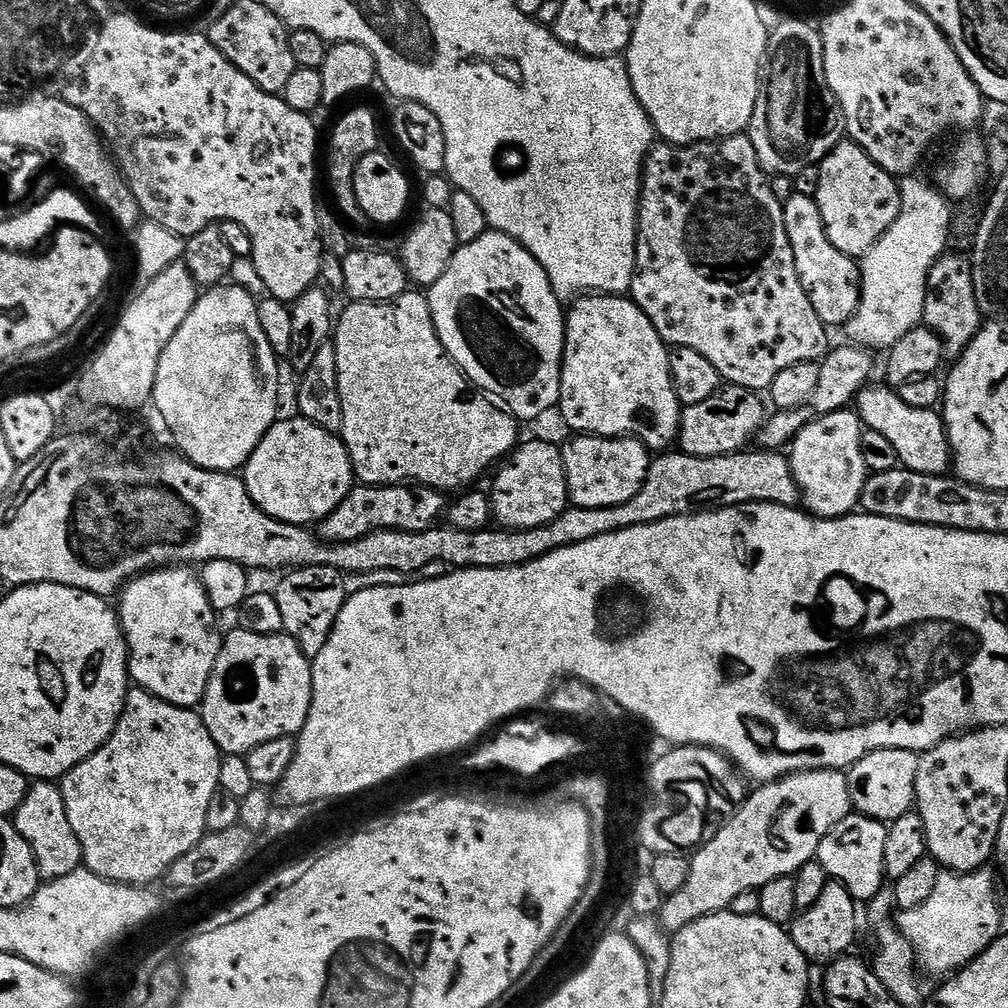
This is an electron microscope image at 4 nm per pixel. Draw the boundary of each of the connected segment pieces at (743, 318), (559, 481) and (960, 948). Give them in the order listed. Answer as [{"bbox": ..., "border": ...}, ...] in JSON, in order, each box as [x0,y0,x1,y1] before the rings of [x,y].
[{"bbox":[630,134,830,390],"border":[[[747,134],[739,136],[727,136],[725,140],[707,140],[704,144],[670,144],[667,142],[657,142],[653,144],[648,151],[648,158],[644,161],[644,178],[642,181],[642,191],[640,194],[640,214],[638,217],[638,231],[636,233],[636,273],[632,279],[632,287],[630,289],[630,298],[644,311],[646,318],[650,318],[650,322],[658,330],[660,337],[664,339],[664,343],[672,348],[685,348],[686,350],[698,350],[698,354],[702,354],[702,358],[708,359],[714,366],[714,370],[718,370],[721,381],[727,382],[729,385],[738,388],[751,388],[753,390],[771,389],[774,378],[778,378],[778,374],[782,374],[782,370],[787,370],[790,366],[798,366],[798,362],[817,362],[823,361],[824,357],[830,351],[830,343],[828,344],[829,325],[822,322],[822,318],[818,318],[818,313],[814,310],[814,306],[810,306],[810,298],[806,294],[806,290],[802,286],[802,282],[798,278],[798,270],[794,262],[794,250],[790,246],[790,238],[786,234],[786,222],[784,221],[784,205],[781,197],[776,197],[774,189],[768,185],[769,177],[758,162],[758,154],[754,154],[754,142],[750,142]]]},{"bbox":[490,440,570,530],"border":[[[532,440],[523,444],[499,465],[500,473],[490,487],[492,515],[502,528],[530,530],[546,526],[570,507],[563,451],[548,440]]]},{"bbox":[896,867,1002,978],"border":[[[982,867],[976,872],[941,871],[938,886],[918,910],[897,911],[896,924],[913,946],[916,963],[925,972],[944,978],[964,968],[1002,935],[996,876]]]}]

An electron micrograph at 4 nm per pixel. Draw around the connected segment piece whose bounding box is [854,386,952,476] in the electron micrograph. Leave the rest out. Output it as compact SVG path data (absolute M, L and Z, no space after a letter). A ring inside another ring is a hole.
M869 386L861 390L860 395L856 397L854 408L860 414L860 423L865 429L886 436L887 441L896 449L897 458L903 467L918 474L945 475L952 462L952 448L948 444L943 415L930 408L906 406L895 387L883 387Z

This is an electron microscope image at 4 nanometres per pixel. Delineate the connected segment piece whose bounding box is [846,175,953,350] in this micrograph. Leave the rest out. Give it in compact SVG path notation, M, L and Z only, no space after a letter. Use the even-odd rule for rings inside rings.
M915 175L905 176L899 181L900 213L894 218L894 226L882 234L878 242L859 261L860 266L860 301L858 310L846 325L847 339L869 350L887 350L893 348L901 338L910 334L910 330L921 327L926 306L928 275L939 256L944 255L948 244L948 227L952 224L952 208L947 196L939 187L931 183L923 184Z

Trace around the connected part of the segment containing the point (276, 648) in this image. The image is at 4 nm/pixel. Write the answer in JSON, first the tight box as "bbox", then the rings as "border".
{"bbox":[202,627,312,756],"border":[[[242,627],[235,631],[223,637],[202,715],[221,753],[244,756],[262,742],[296,736],[304,729],[312,705],[312,666],[298,642],[287,634],[254,634]]]}

